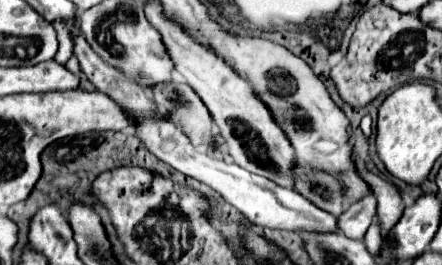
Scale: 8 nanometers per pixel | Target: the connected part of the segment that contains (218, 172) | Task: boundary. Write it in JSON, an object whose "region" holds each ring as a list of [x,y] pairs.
{"region":[[[76,28],[74,30],[74,56],[80,62],[82,72],[86,74],[86,78],[106,96],[110,96],[132,120],[134,120],[134,134],[144,142],[144,146],[162,162],[170,164],[174,170],[200,180],[204,184],[208,184],[212,190],[216,190],[228,204],[232,204],[238,212],[242,212],[252,224],[256,226],[266,226],[266,228],[278,228],[278,230],[320,230],[326,228],[328,230],[336,230],[336,216],[332,216],[330,212],[318,208],[316,204],[312,204],[308,198],[300,196],[300,192],[294,192],[290,188],[282,188],[276,182],[252,174],[244,168],[240,168],[234,162],[224,162],[222,158],[214,158],[204,150],[198,150],[192,146],[192,142],[182,134],[180,128],[176,128],[174,124],[168,122],[166,116],[162,116],[156,108],[156,104],[148,98],[148,94],[144,92],[144,88],[136,82],[126,80],[126,76],[122,76],[120,70],[112,68],[110,64],[102,62],[98,54],[94,54],[94,50],[90,48],[90,44],[84,40],[82,32]]]}

